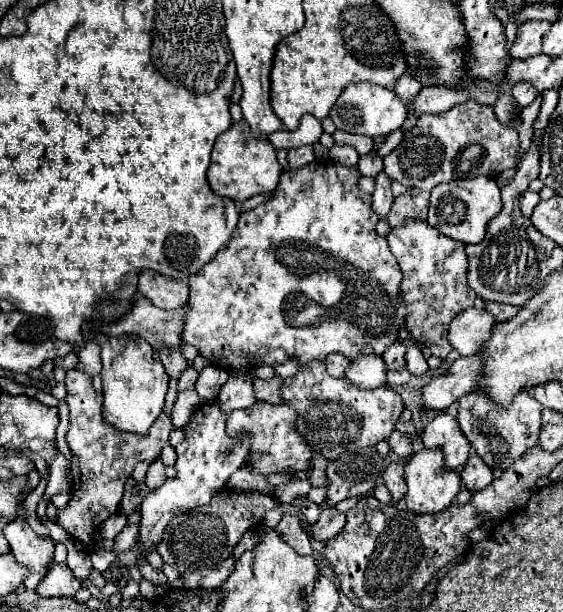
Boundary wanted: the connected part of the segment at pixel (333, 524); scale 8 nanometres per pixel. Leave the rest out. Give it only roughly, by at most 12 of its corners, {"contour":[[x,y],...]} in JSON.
{"contour":[[326,507],[312,525],[316,539],[332,539],[346,523],[336,507]]}

